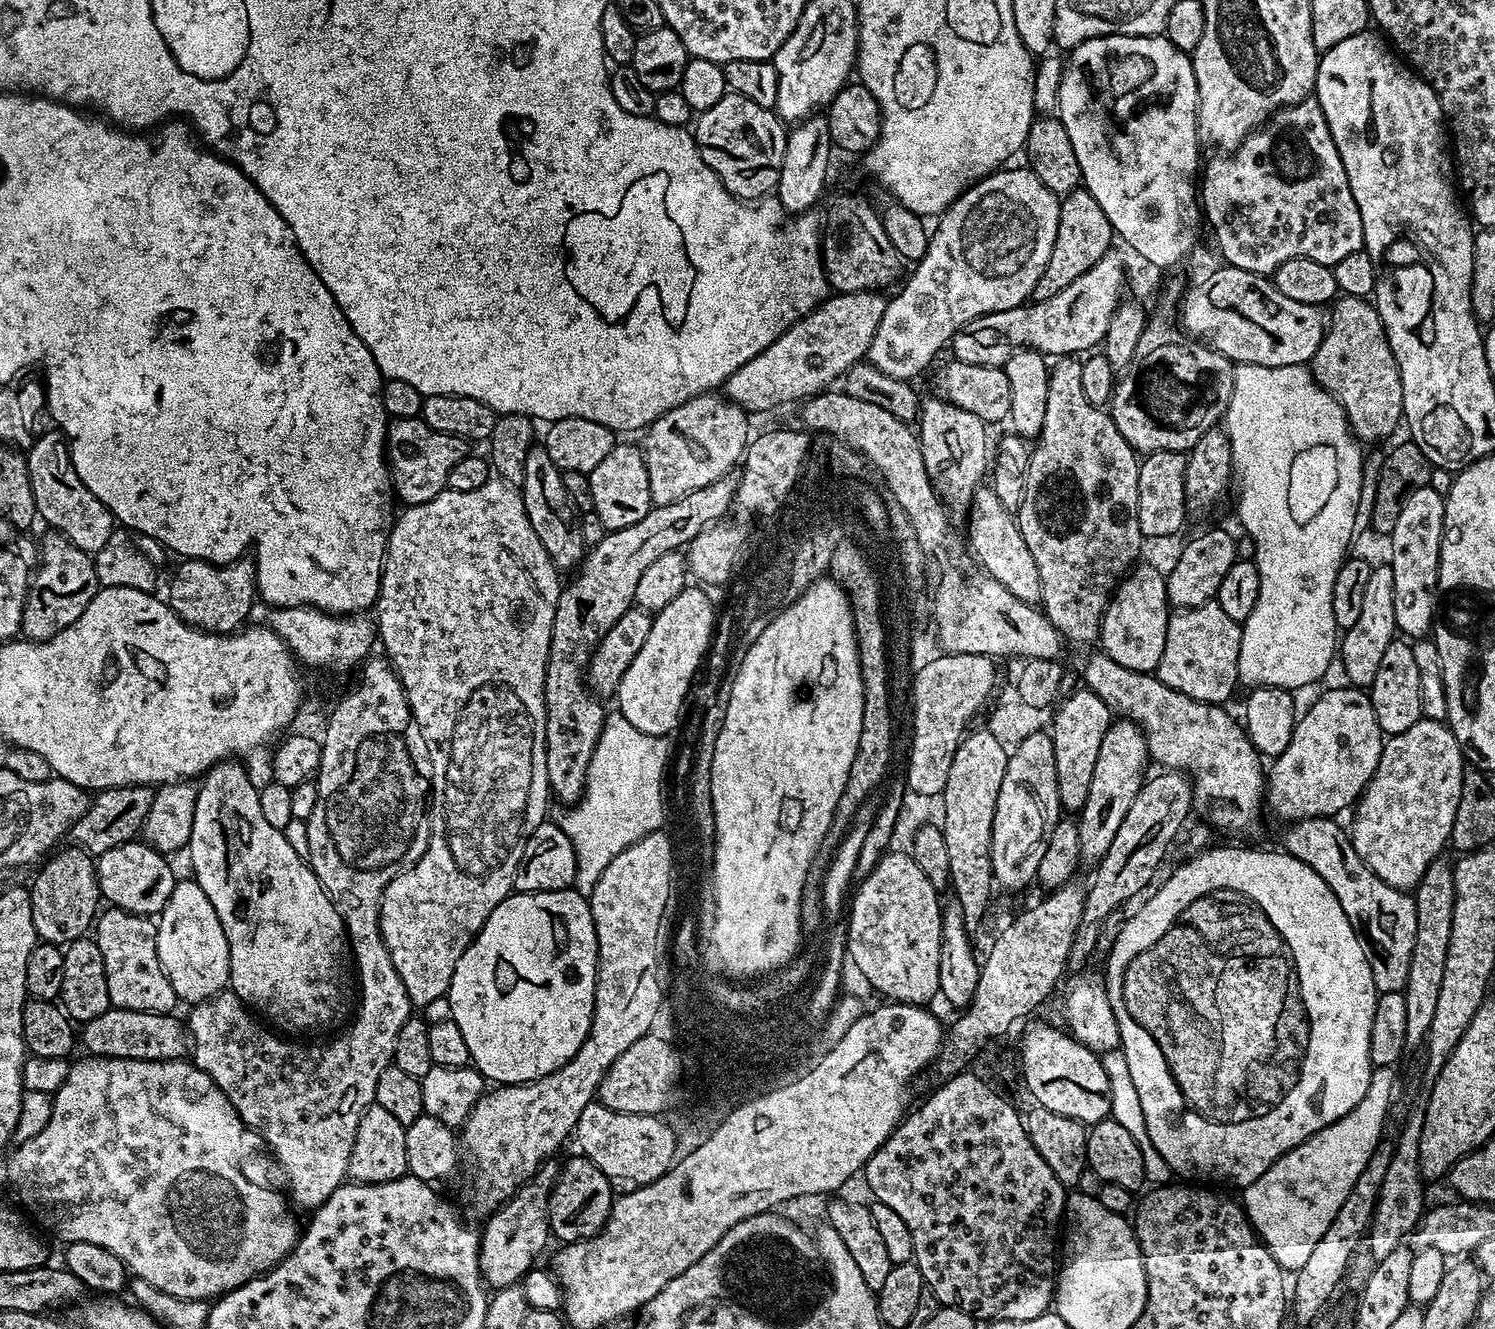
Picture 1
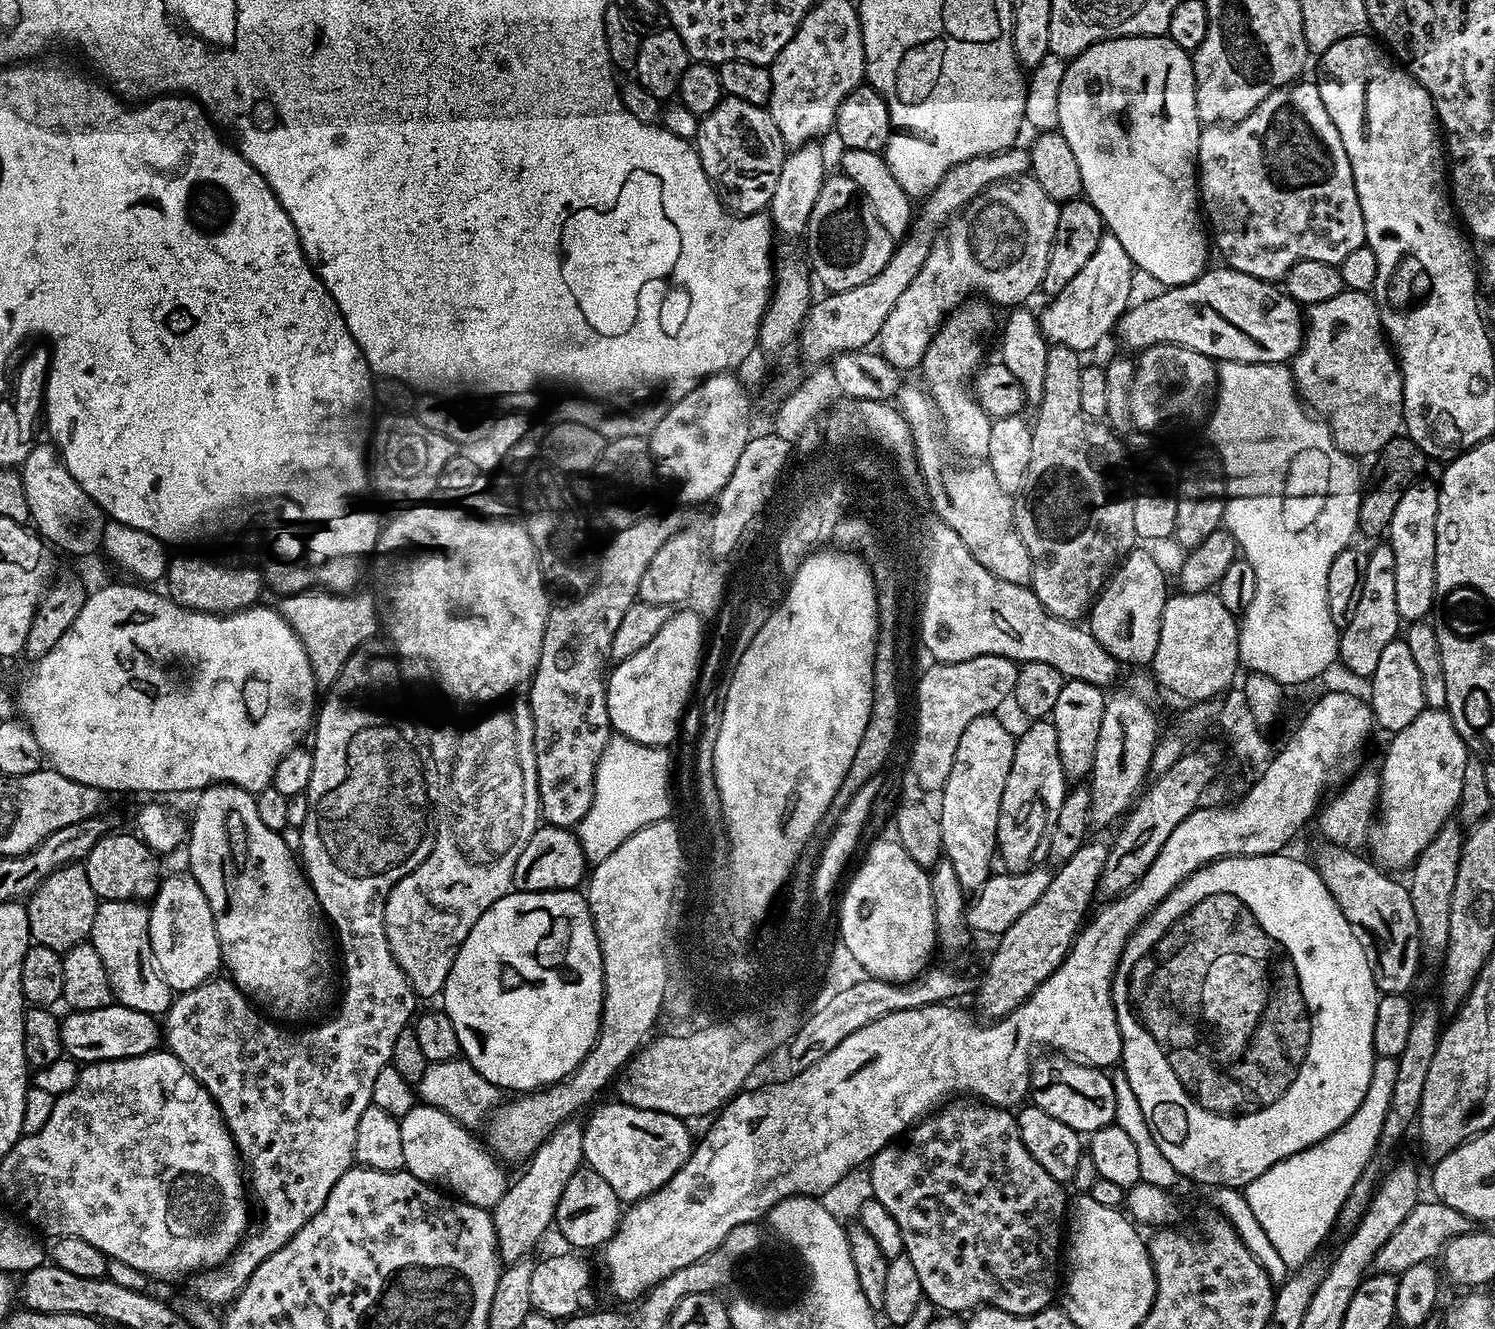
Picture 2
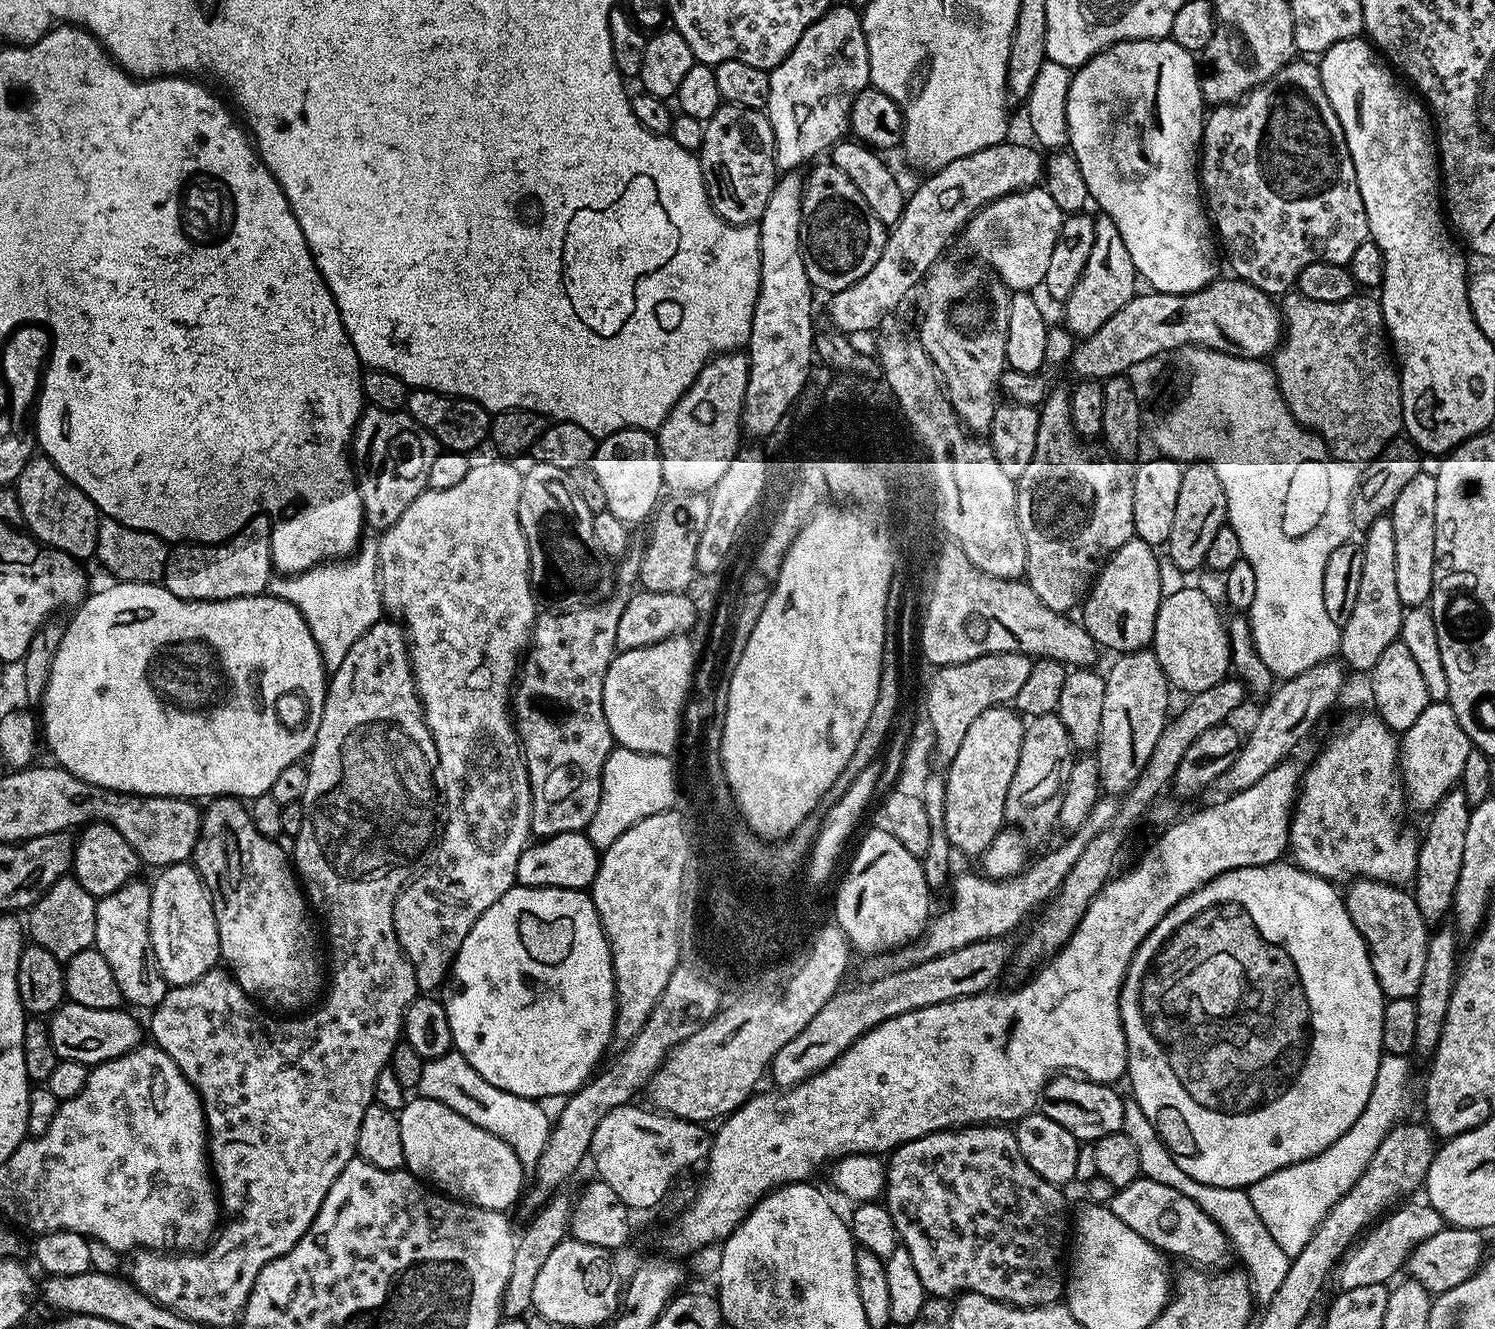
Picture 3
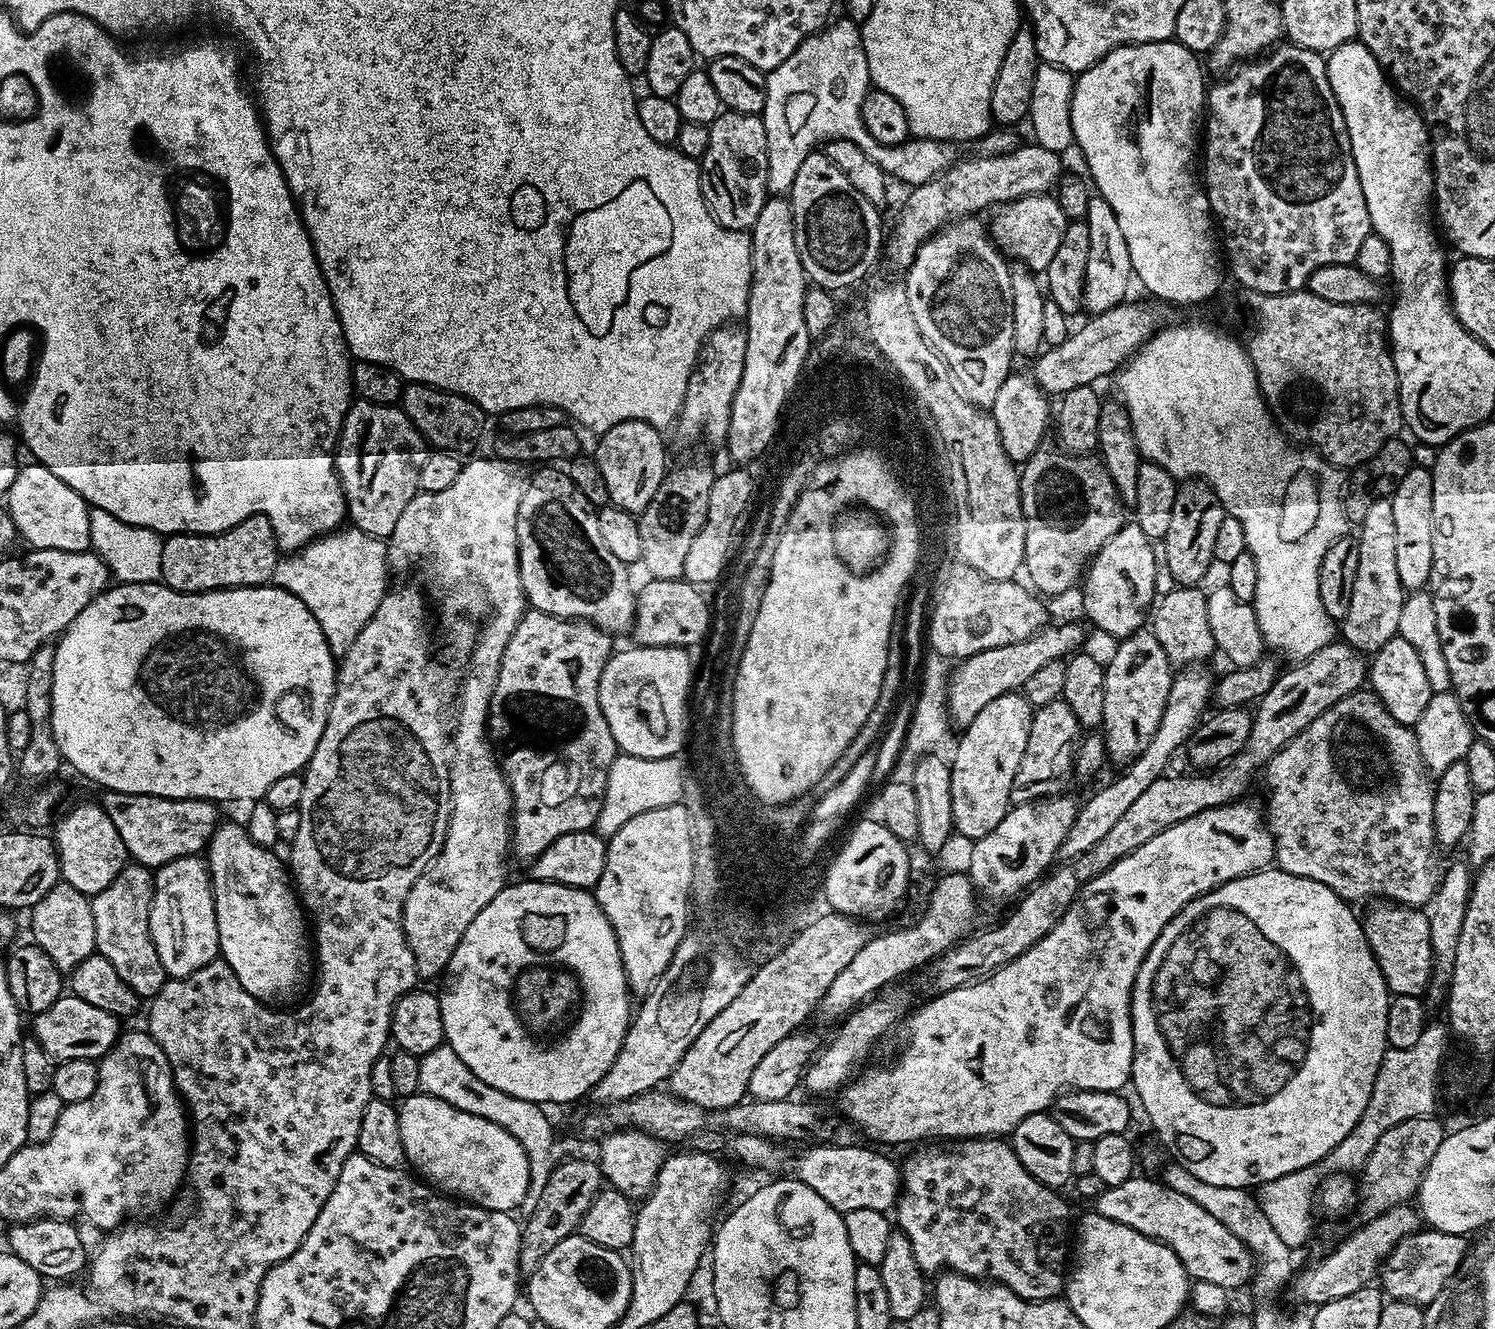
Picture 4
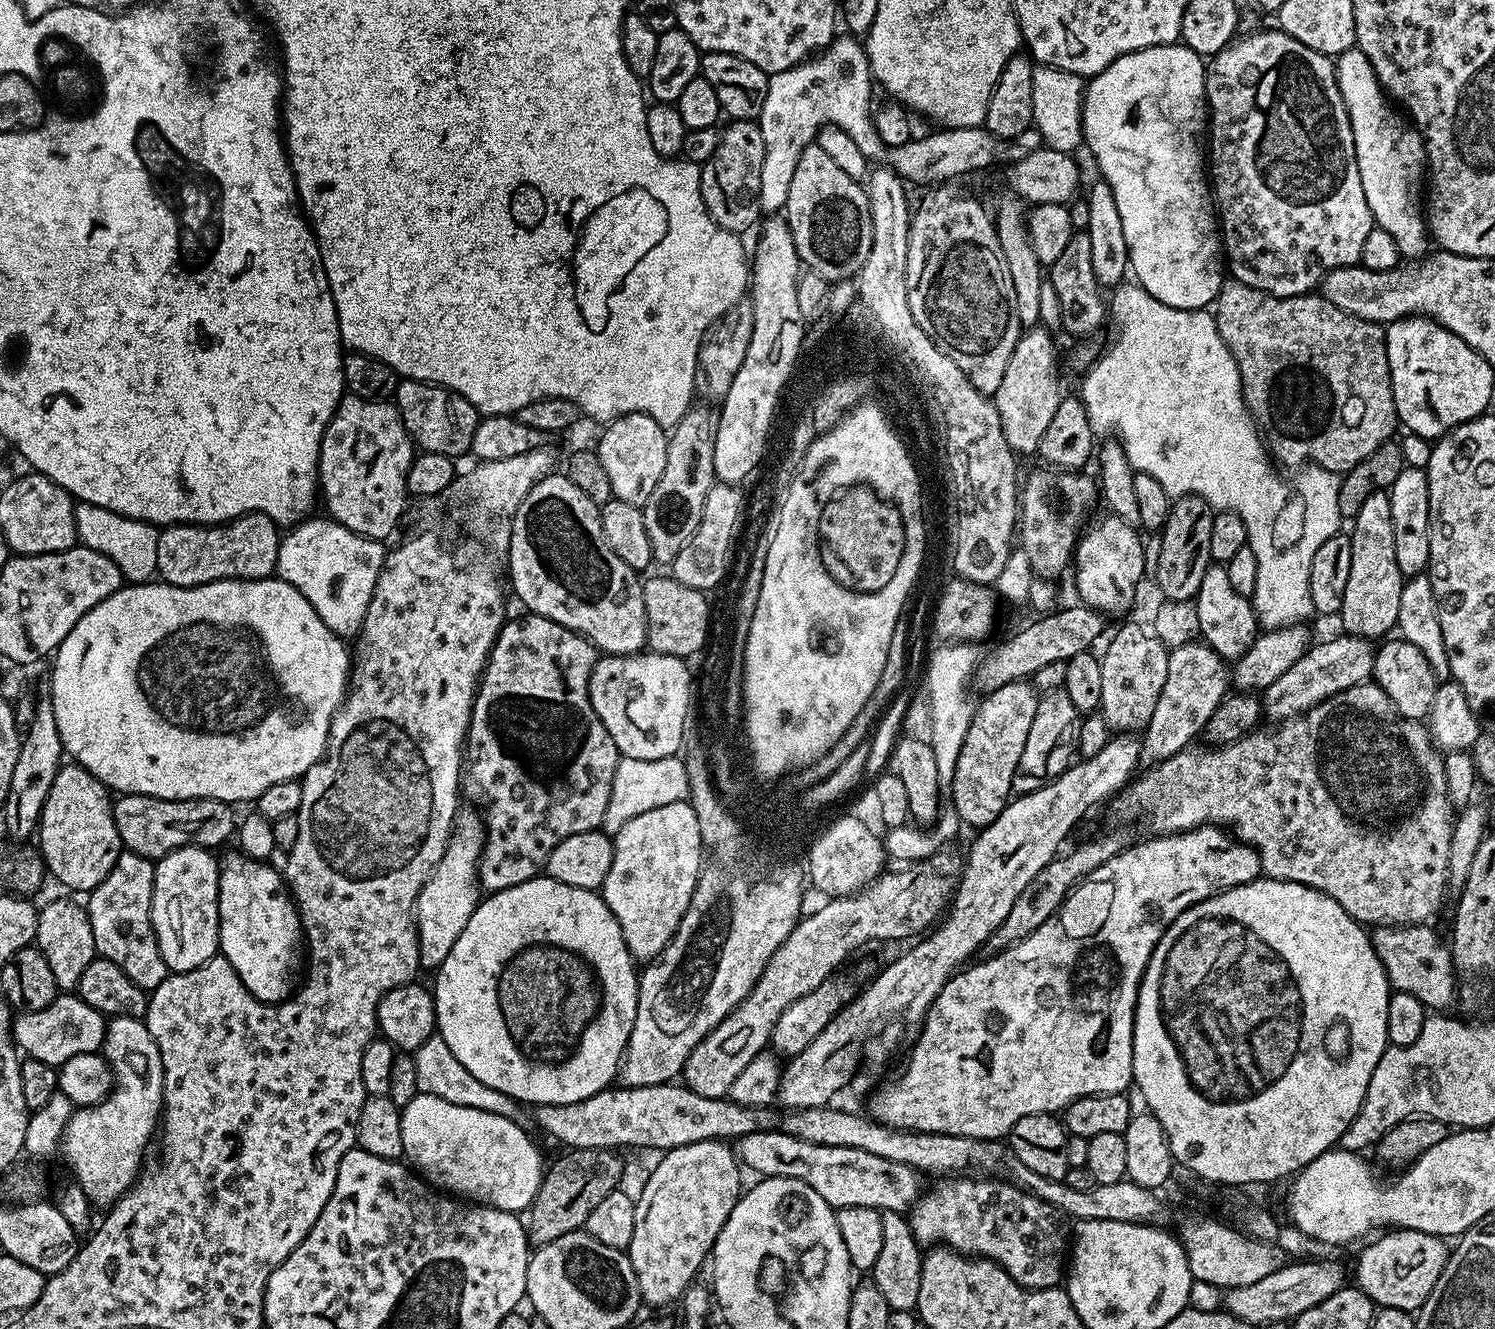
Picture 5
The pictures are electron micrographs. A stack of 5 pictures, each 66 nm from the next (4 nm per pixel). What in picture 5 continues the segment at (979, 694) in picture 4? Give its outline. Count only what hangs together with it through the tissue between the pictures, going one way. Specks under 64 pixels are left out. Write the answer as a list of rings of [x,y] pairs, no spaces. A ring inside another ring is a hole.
[[[1075,607],[1060,608],[1041,615],[1033,624],[1026,625],[1021,632],[1014,633],[1009,640],[994,649],[985,660],[983,657],[976,666],[975,687],[980,687],[981,693],[987,694],[1015,680],[1028,680],[1052,662],[1068,661],[1076,654],[1089,651],[1093,647],[1091,644],[1103,634],[1106,620],[1093,608]]]

